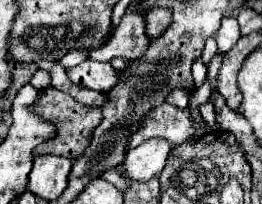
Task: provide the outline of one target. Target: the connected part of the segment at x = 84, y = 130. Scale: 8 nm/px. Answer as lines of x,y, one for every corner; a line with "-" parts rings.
49,87
39,91
37,101
29,107
33,113
37,113
41,119
45,121
53,121
57,125
57,133
53,139
47,139
45,143
37,145
33,149
33,155
45,155
45,153
53,153
53,155
63,155
69,159
75,159
83,153
85,145
89,143
89,137
93,133
93,129
101,123
101,109
99,107
85,107
77,101
73,101
73,97

